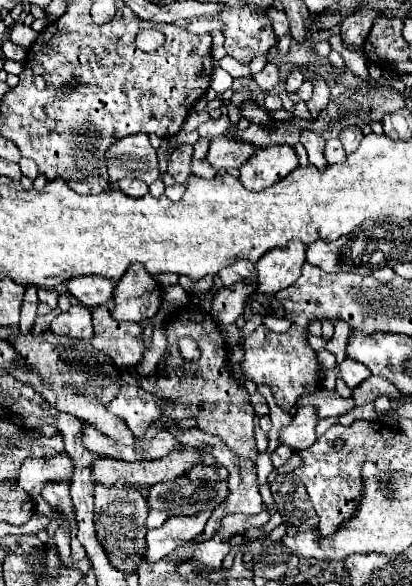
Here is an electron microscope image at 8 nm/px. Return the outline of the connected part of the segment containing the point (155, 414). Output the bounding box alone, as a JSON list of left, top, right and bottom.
[105,383,169,439]

